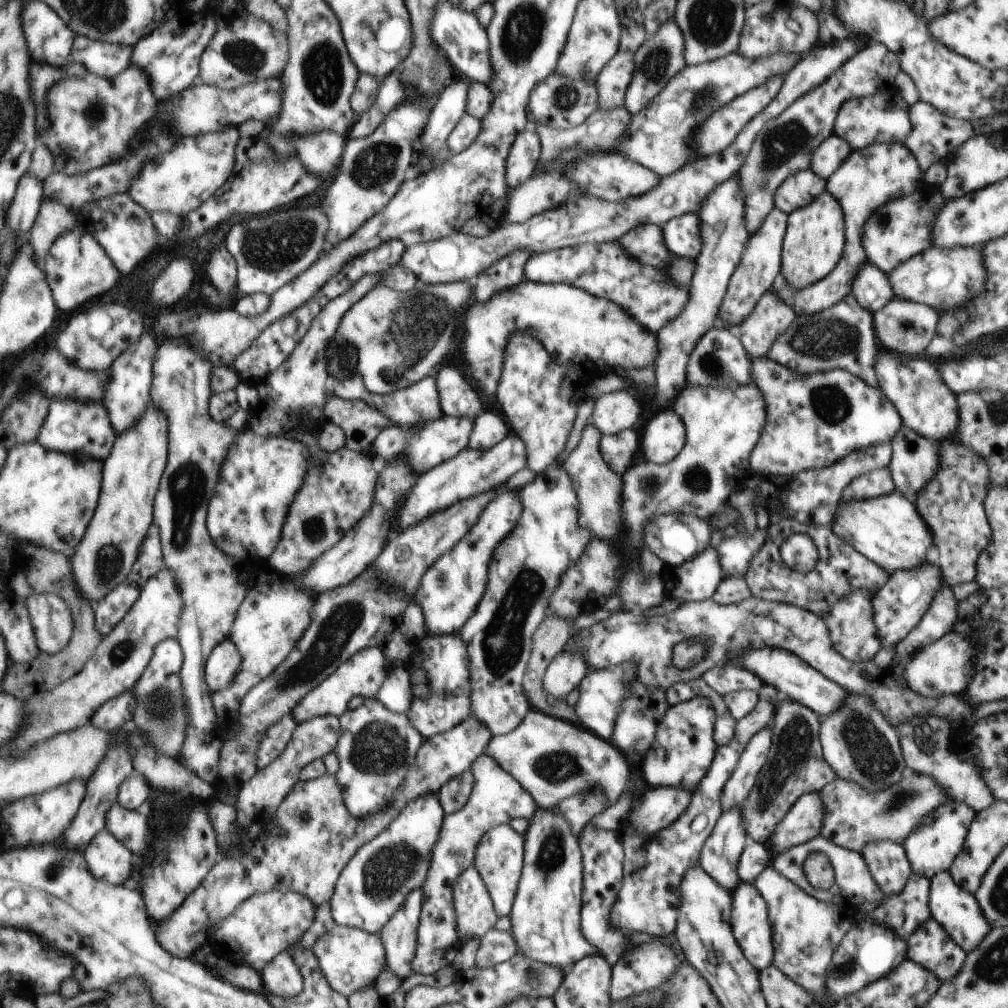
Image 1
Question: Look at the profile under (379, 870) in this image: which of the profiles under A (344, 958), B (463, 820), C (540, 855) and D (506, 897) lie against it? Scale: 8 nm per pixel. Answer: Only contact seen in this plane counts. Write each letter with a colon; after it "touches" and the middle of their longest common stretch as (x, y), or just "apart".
A: touches (359, 927)
B: touches (433, 851)
C: apart
D: apart

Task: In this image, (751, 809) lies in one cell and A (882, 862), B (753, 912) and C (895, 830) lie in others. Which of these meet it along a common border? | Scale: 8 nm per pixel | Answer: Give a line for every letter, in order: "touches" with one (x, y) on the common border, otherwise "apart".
A: apart
B: apart
C: touches (827, 783)

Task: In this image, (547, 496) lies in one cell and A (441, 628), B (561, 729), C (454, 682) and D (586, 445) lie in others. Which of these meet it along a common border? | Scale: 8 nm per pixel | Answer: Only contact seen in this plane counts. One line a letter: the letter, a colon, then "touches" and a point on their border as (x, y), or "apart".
A: touches (485, 586)
B: touches (513, 728)
C: touches (468, 670)
D: touches (577, 502)

